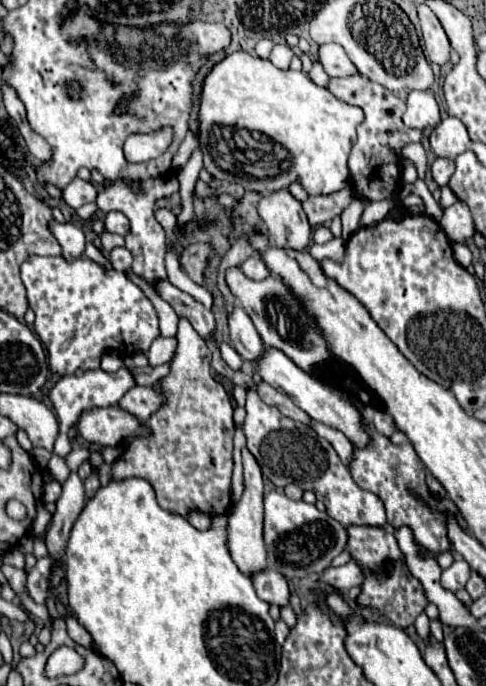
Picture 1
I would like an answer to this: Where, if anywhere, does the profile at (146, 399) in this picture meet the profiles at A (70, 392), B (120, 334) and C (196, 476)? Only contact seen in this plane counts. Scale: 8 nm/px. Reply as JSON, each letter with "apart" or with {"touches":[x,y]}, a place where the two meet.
{"A":{"touches":[125,393]},"B":"apart","C":{"touches":[163,403]}}

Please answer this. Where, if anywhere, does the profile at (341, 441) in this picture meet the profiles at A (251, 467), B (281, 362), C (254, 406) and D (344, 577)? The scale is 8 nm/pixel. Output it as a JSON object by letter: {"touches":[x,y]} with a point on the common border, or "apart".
{"A":"apart","B":{"touches":[336,429]},"C":{"touches":[330,445]},"D":"apart"}

